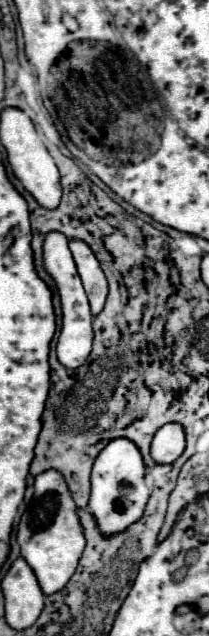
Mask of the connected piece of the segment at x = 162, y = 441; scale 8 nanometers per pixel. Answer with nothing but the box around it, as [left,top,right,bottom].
[152,423,186,463]

